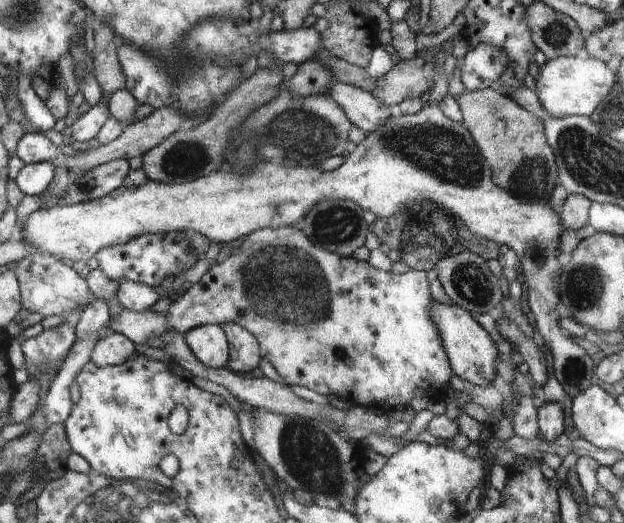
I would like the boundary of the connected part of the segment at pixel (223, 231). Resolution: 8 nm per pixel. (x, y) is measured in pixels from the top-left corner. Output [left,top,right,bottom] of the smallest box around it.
[18,99,596,399]

